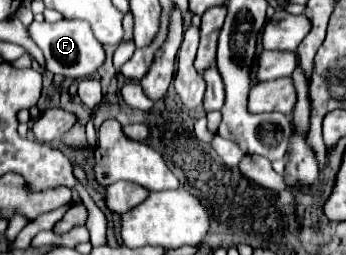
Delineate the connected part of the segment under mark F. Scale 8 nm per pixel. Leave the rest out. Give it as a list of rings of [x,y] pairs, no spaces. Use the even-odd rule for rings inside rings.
[[[59,20],[55,24],[35,22],[27,26],[31,40],[43,50],[47,60],[47,70],[53,74],[63,74],[69,80],[87,78],[97,72],[105,62],[103,44],[93,36],[93,30],[83,20]]]

